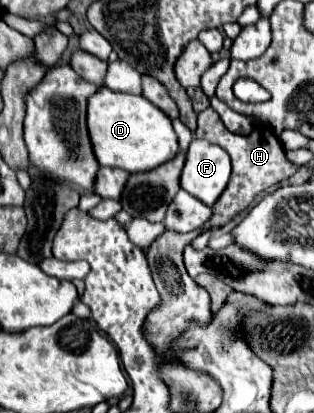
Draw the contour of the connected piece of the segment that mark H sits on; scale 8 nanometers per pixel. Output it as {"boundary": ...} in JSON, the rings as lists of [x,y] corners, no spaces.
{"boundary":[[[208,107],[208,109],[204,109],[198,115],[196,137],[198,139],[206,139],[206,141],[210,141],[214,145],[220,145],[230,155],[230,159],[232,159],[232,177],[230,177],[230,183],[228,183],[226,191],[222,193],[222,197],[216,201],[216,207],[212,207],[214,217],[208,221],[208,225],[204,225],[204,229],[206,227],[226,225],[232,217],[236,217],[240,211],[244,211],[254,201],[254,197],[260,191],[280,183],[282,179],[290,177],[298,169],[298,165],[286,161],[284,147],[280,147],[280,141],[270,131],[270,127],[264,125],[264,123],[256,123],[254,131],[250,135],[236,135],[236,133],[228,131],[224,127],[222,119],[218,117],[218,113],[212,107]]]}

